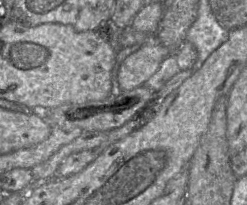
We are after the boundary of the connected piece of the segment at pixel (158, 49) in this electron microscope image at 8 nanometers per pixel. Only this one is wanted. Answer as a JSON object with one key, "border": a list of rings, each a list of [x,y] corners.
{"border":[[[154,36],[148,39],[121,63],[117,81],[121,92],[130,91],[144,83],[159,69],[170,50]]]}

